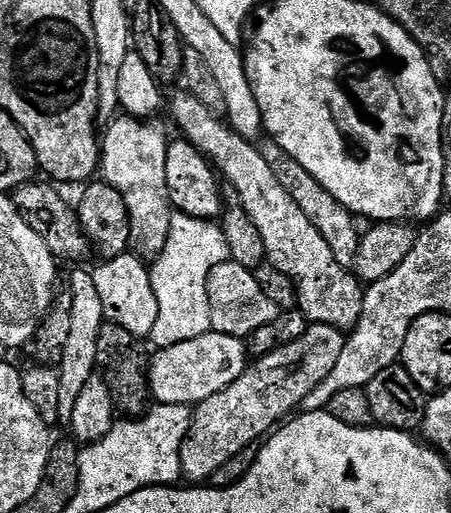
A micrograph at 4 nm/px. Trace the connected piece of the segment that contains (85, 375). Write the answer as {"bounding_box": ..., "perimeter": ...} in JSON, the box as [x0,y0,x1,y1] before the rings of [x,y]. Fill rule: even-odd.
{"bounding_box":[59,268,107,420],"perimeter":[[[77,268],[69,278],[67,292],[73,299],[71,300],[71,337],[67,340],[67,352],[63,352],[63,360],[59,367],[59,419],[69,420],[75,402],[79,397],[79,392],[83,391],[83,386],[87,384],[95,371],[97,365],[97,345],[99,344],[99,332],[105,325],[107,319],[103,300],[99,300],[99,288],[95,288],[95,280],[92,273],[85,268]]]}

